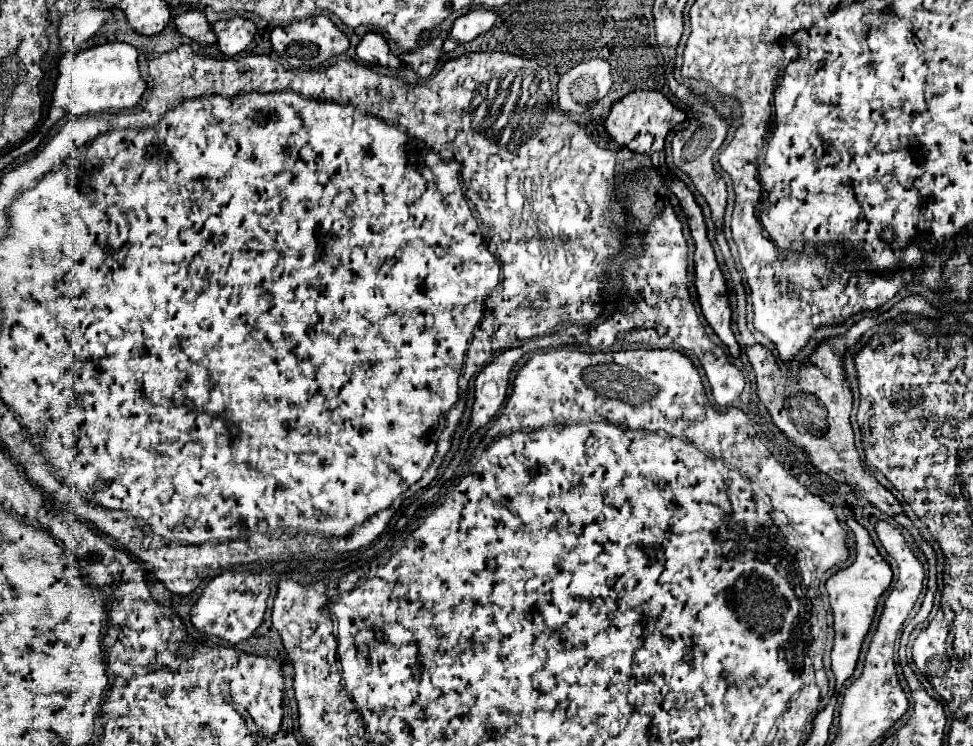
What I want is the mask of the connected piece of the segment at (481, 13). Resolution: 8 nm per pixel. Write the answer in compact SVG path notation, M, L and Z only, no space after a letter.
M473 9L473 11L461 15L461 17L453 23L451 37L453 37L457 43L473 41L477 35L489 31L489 29L493 27L495 19L497 19L497 13L495 13L495 11L489 11L489 9Z

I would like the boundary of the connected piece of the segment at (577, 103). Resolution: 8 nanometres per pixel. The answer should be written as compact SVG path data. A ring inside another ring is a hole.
M605 59L583 61L561 75L557 87L559 105L567 113L583 113L581 107L605 97L611 83L613 77L609 61Z

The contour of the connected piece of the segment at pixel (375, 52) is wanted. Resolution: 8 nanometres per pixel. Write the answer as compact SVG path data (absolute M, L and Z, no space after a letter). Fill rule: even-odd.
M367 33L357 45L357 55L369 65L381 65L381 67L391 67L391 69L403 67L399 57L391 53L385 37L379 33Z

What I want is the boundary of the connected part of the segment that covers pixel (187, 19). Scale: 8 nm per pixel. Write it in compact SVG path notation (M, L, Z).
M199 9L177 15L175 23L177 23L179 33L183 33L185 37L189 37L193 41L199 41L199 43L215 43L217 41L217 37L213 35L213 27L207 21L207 15Z

